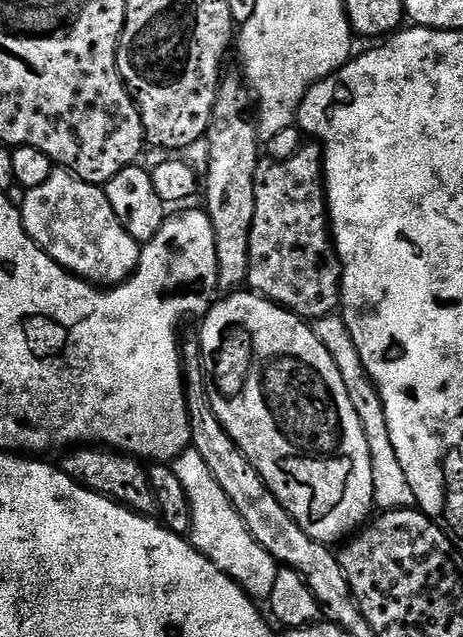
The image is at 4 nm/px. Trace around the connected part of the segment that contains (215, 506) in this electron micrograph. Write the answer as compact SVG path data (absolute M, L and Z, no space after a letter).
M189 447L172 461L172 467L176 478L180 478L184 486L184 494L188 494L188 506L192 510L188 539L195 550L208 557L221 572L232 577L251 600L269 601L280 565L272 558L272 554L268 554L268 550L264 550L264 546L260 546L260 542L256 542L256 538L252 538L228 494L224 494L224 490L220 490L220 482L212 478L212 470L208 470L204 458L200 458L200 454Z

